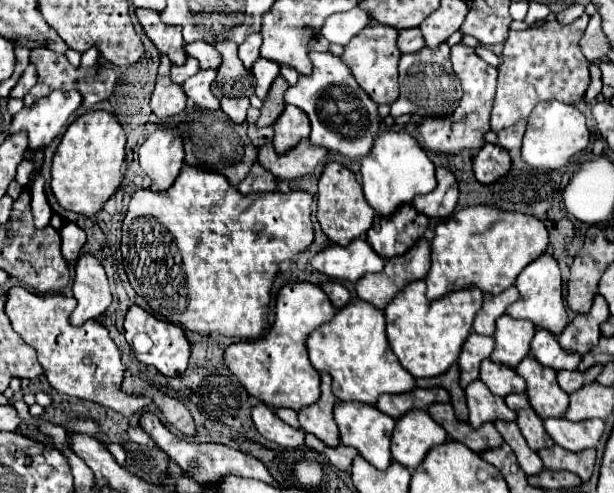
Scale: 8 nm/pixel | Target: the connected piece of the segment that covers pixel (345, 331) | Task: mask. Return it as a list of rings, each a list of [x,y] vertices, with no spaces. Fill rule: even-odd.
[[[363,300],[347,304],[331,322],[313,330],[307,338],[307,350],[313,368],[319,374],[331,374],[333,394],[341,402],[373,406],[381,394],[407,394],[415,388],[415,378],[399,364],[387,344],[383,310],[373,308],[373,304],[365,304]]]

